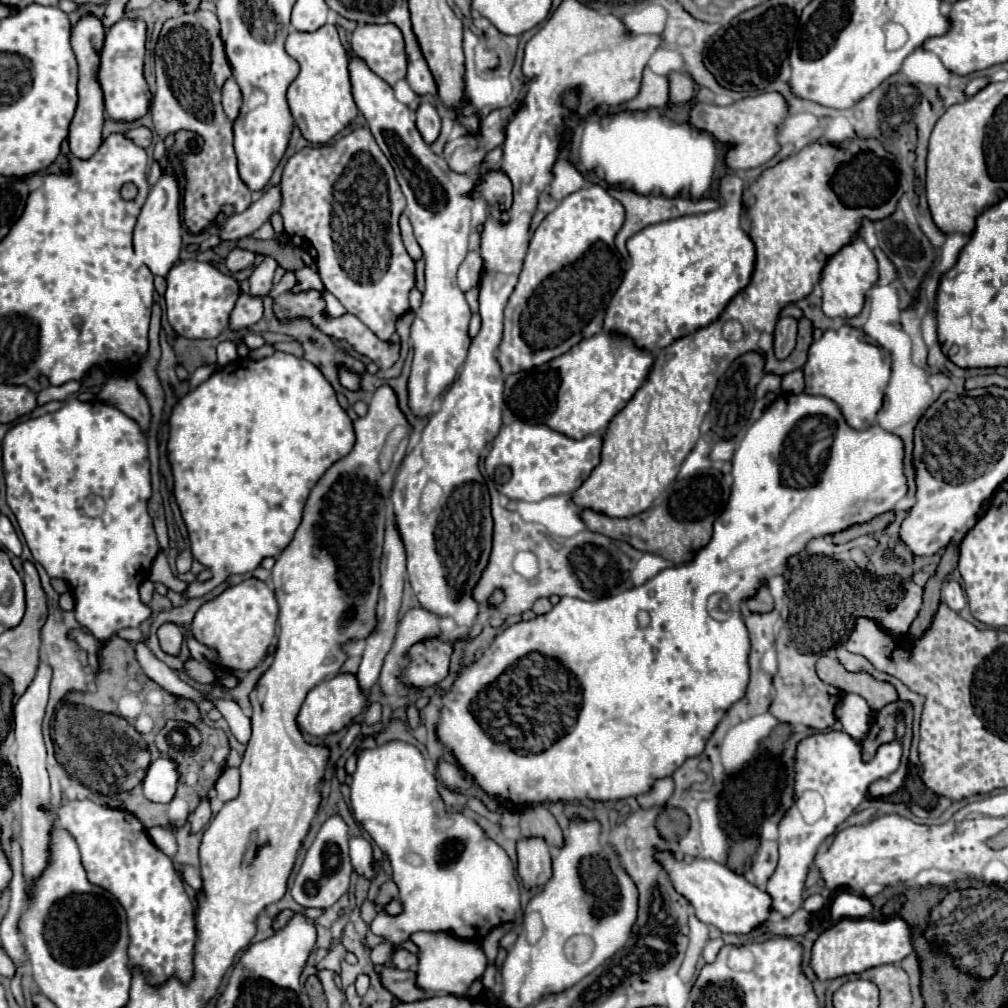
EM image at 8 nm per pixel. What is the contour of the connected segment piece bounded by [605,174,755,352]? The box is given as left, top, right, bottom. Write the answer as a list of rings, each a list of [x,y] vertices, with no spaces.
[[[735,174],[721,178],[721,196],[725,204],[707,214],[679,216],[659,224],[651,224],[627,240],[627,250],[631,256],[631,268],[627,270],[619,290],[609,302],[605,314],[605,330],[629,336],[637,346],[657,352],[671,342],[709,326],[719,318],[727,304],[741,292],[751,280],[755,268],[755,244],[749,234],[741,228],[743,210],[743,180]]]

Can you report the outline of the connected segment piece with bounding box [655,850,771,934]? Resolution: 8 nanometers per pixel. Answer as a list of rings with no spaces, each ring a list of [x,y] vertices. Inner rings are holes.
[[[657,850],[655,860],[663,866],[675,890],[681,896],[685,896],[689,904],[695,908],[695,916],[705,924],[717,926],[721,932],[749,934],[753,928],[761,926],[771,914],[769,894],[749,884],[741,874],[735,874],[721,862],[707,858],[693,858],[691,862],[685,862],[675,858],[675,854],[669,850]]]

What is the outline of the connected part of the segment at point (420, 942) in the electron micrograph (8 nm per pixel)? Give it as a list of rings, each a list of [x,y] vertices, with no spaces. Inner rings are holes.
[[[415,932],[409,936],[409,940],[417,946],[417,978],[415,984],[423,992],[433,994],[453,994],[457,998],[463,998],[469,990],[469,986],[483,978],[487,968],[487,956],[483,948],[477,942],[463,940],[453,936],[451,932]]]

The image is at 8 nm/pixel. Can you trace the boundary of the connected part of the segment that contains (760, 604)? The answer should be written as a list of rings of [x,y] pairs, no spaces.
[[[765,588],[765,592],[763,592],[763,590],[759,590],[755,598],[747,600],[747,608],[749,608],[751,612],[757,612],[757,614],[771,612],[771,610],[775,608],[775,602],[773,602],[773,596],[771,596],[771,592],[769,592],[767,588]]]

